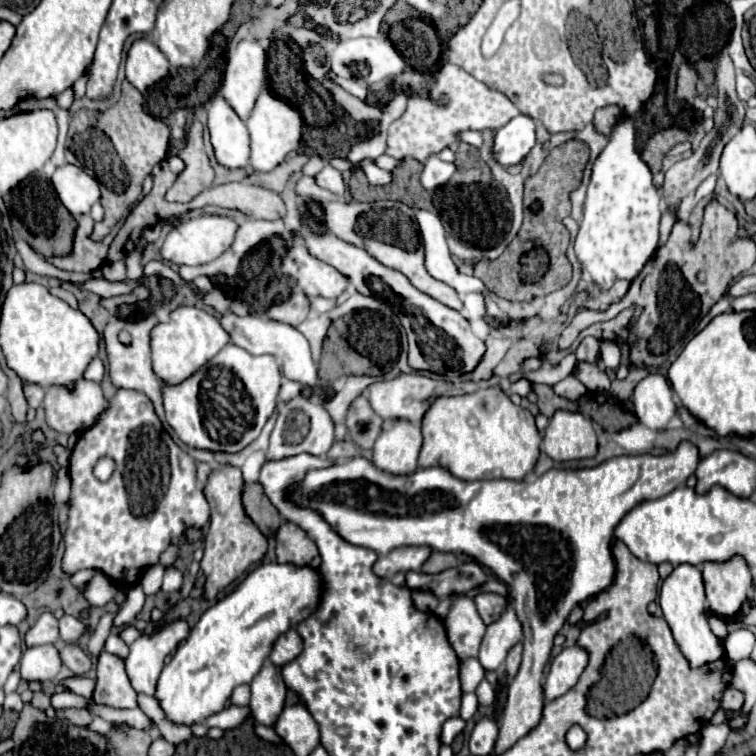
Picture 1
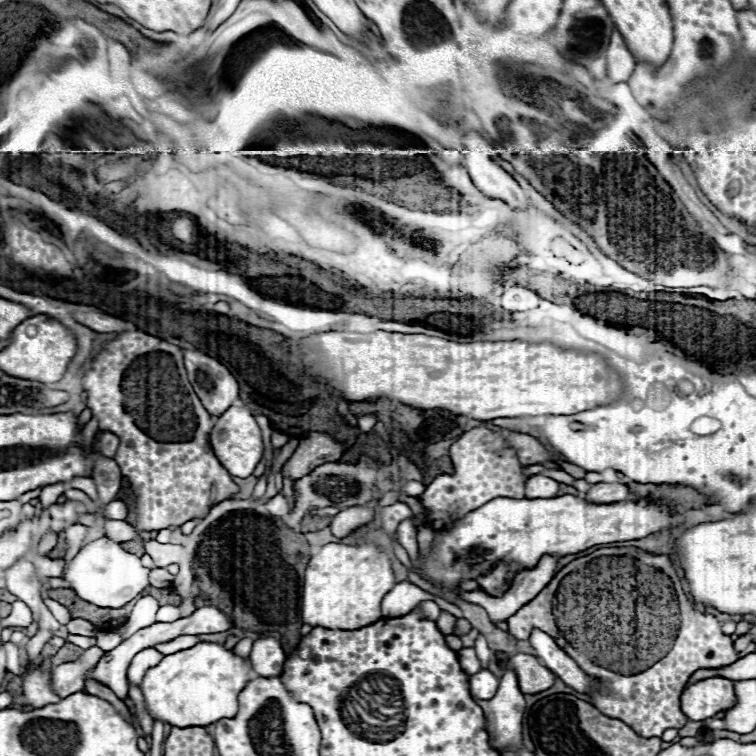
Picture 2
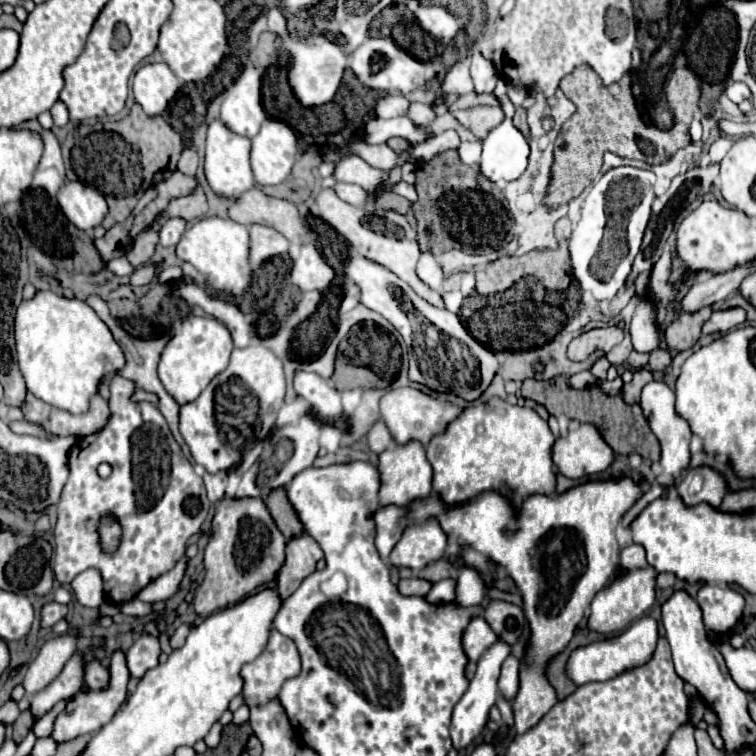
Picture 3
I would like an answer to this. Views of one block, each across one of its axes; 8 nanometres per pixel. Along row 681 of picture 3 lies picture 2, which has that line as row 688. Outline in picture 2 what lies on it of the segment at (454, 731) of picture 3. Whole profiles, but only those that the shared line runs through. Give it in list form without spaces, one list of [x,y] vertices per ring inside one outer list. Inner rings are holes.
[[[480,670],[470,678],[470,688],[472,694],[480,700],[490,700],[494,692],[498,690],[498,678],[490,670]]]

